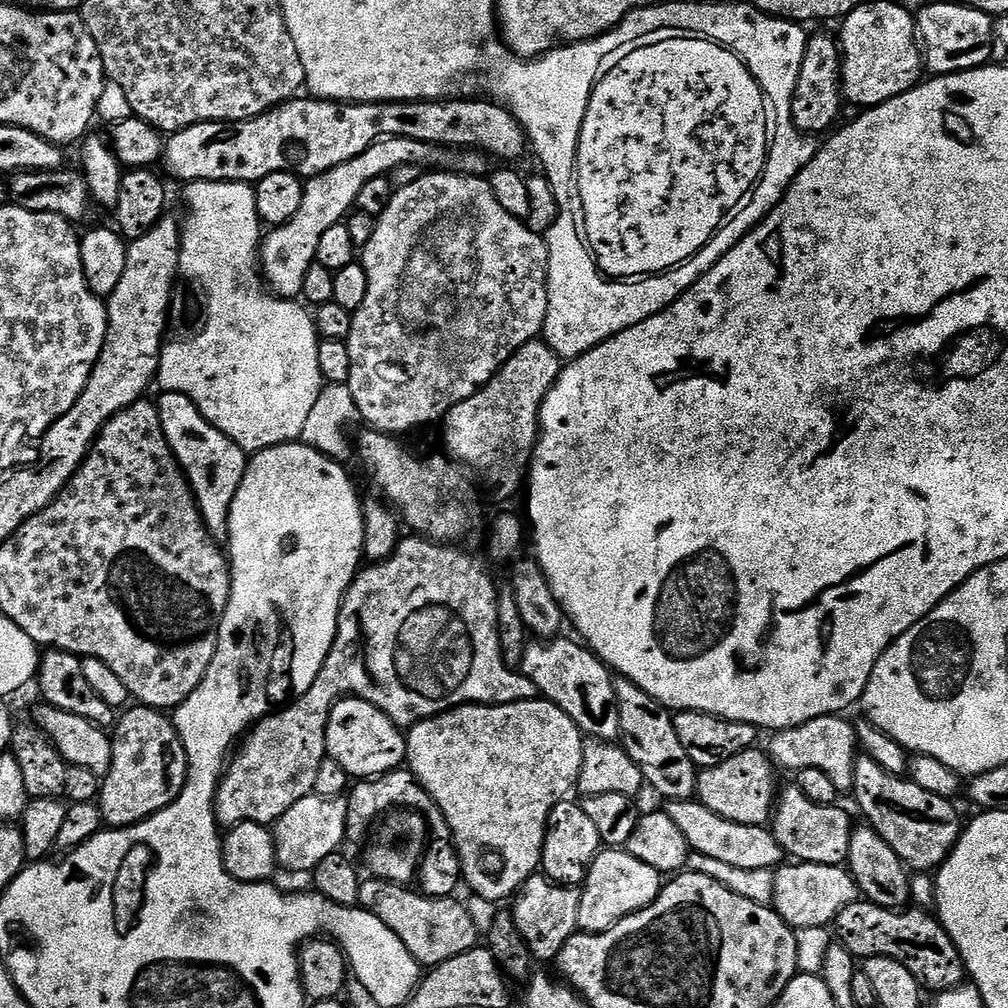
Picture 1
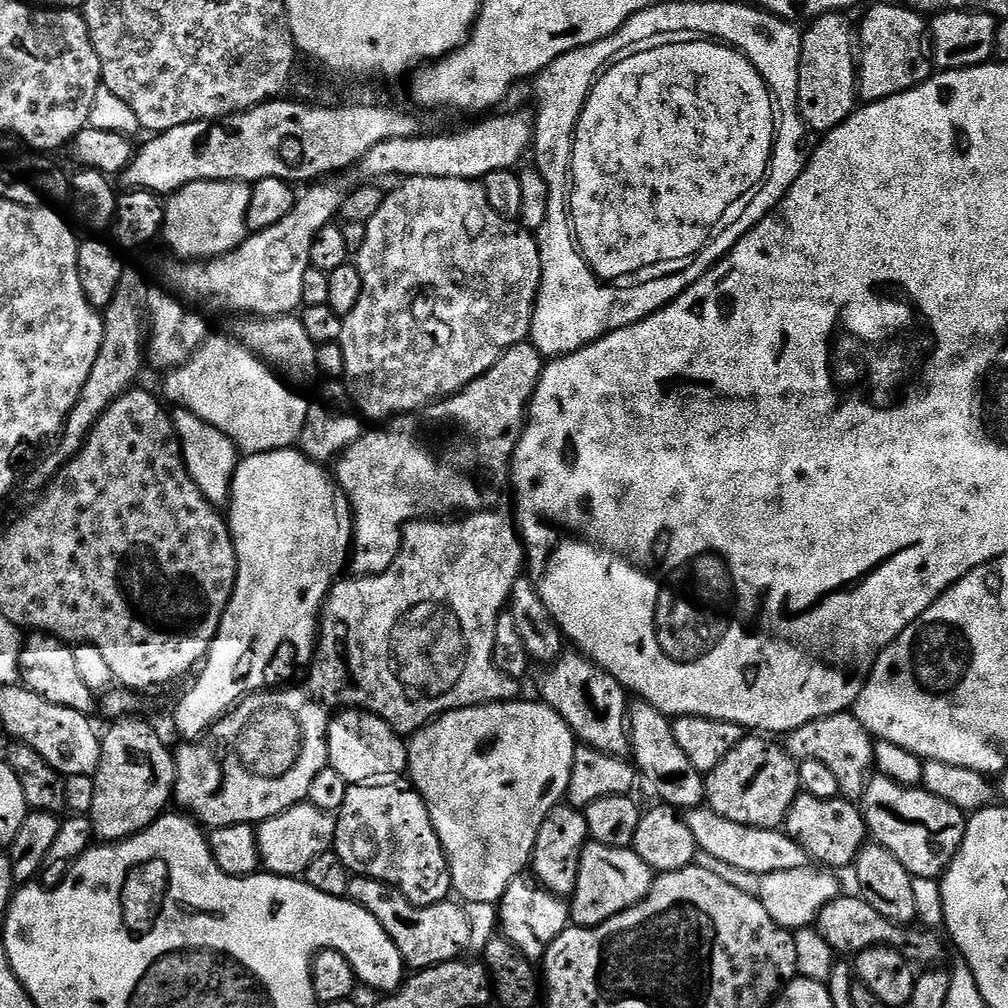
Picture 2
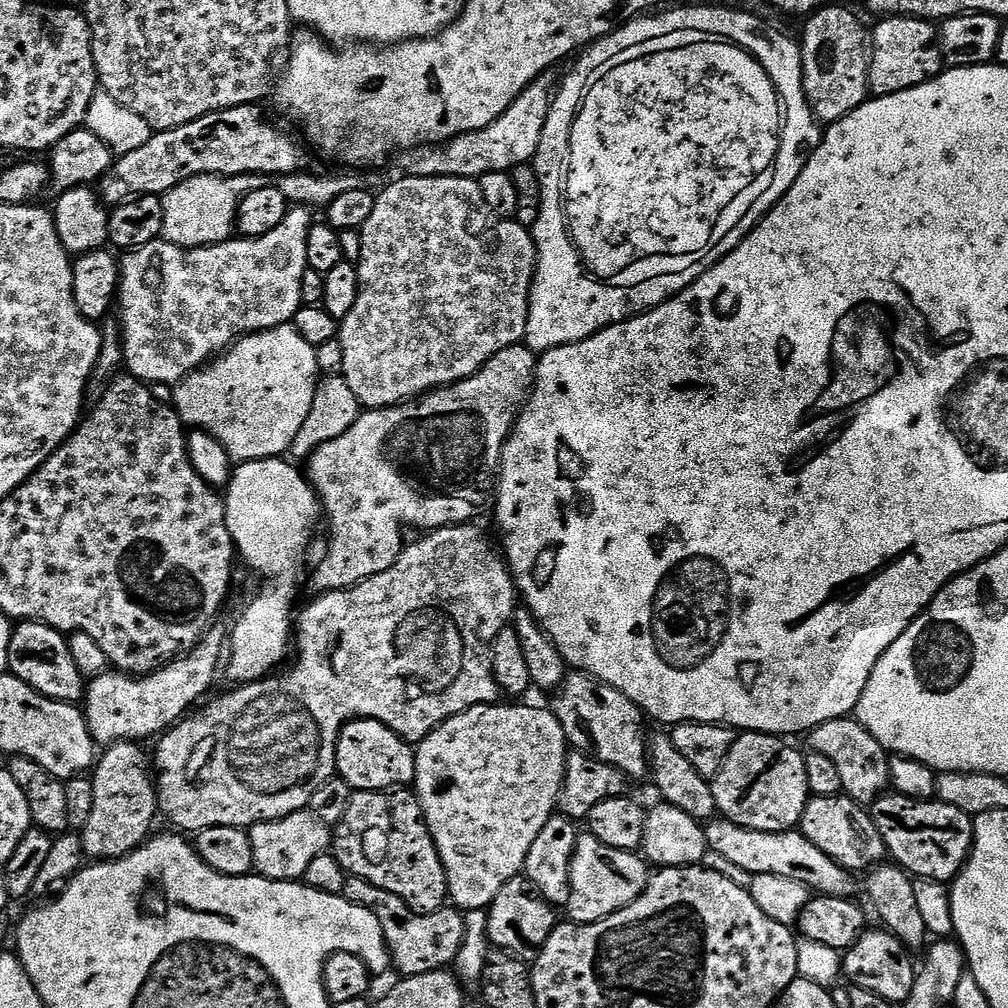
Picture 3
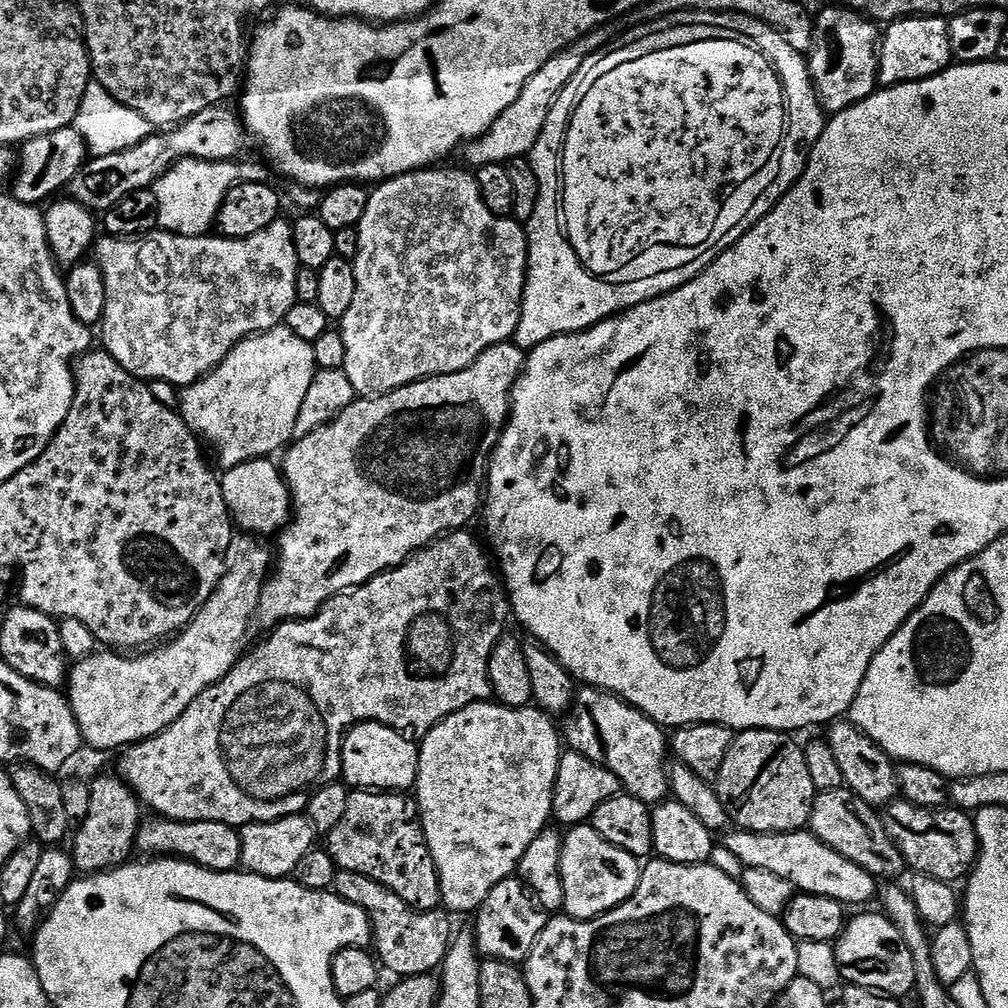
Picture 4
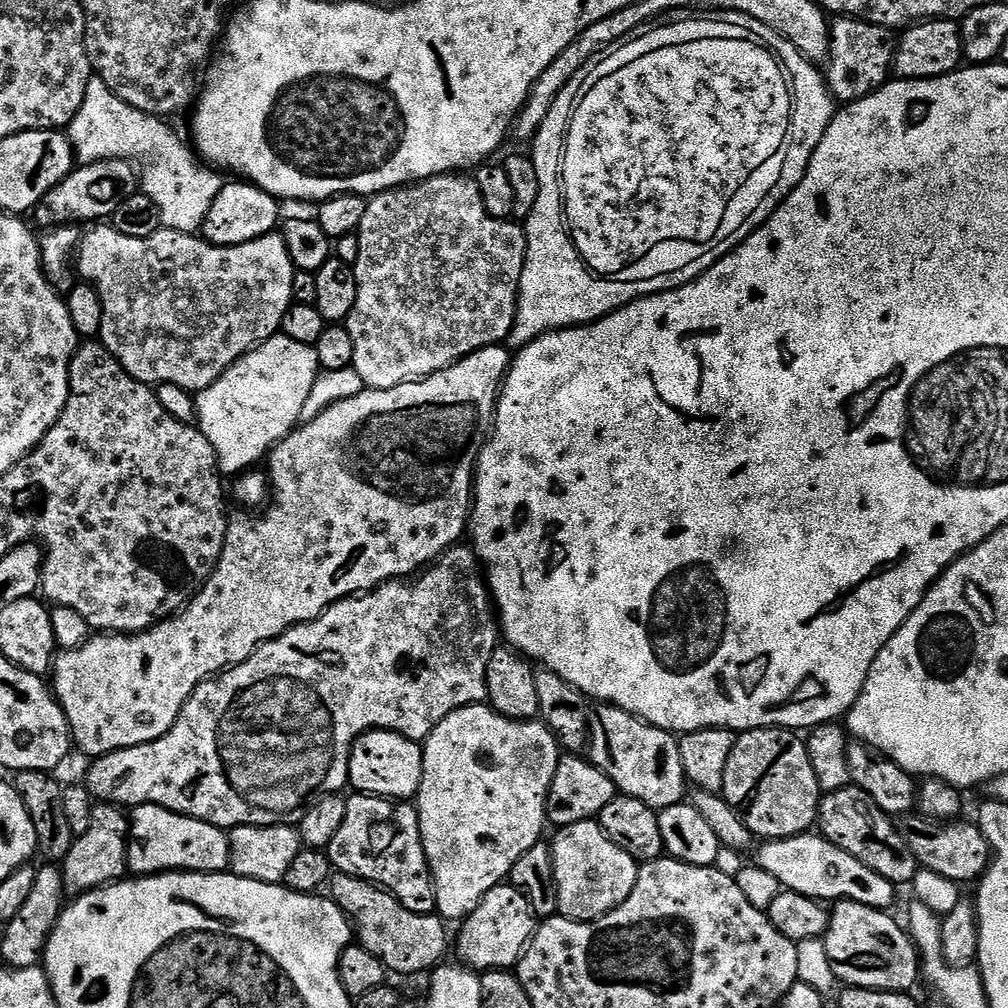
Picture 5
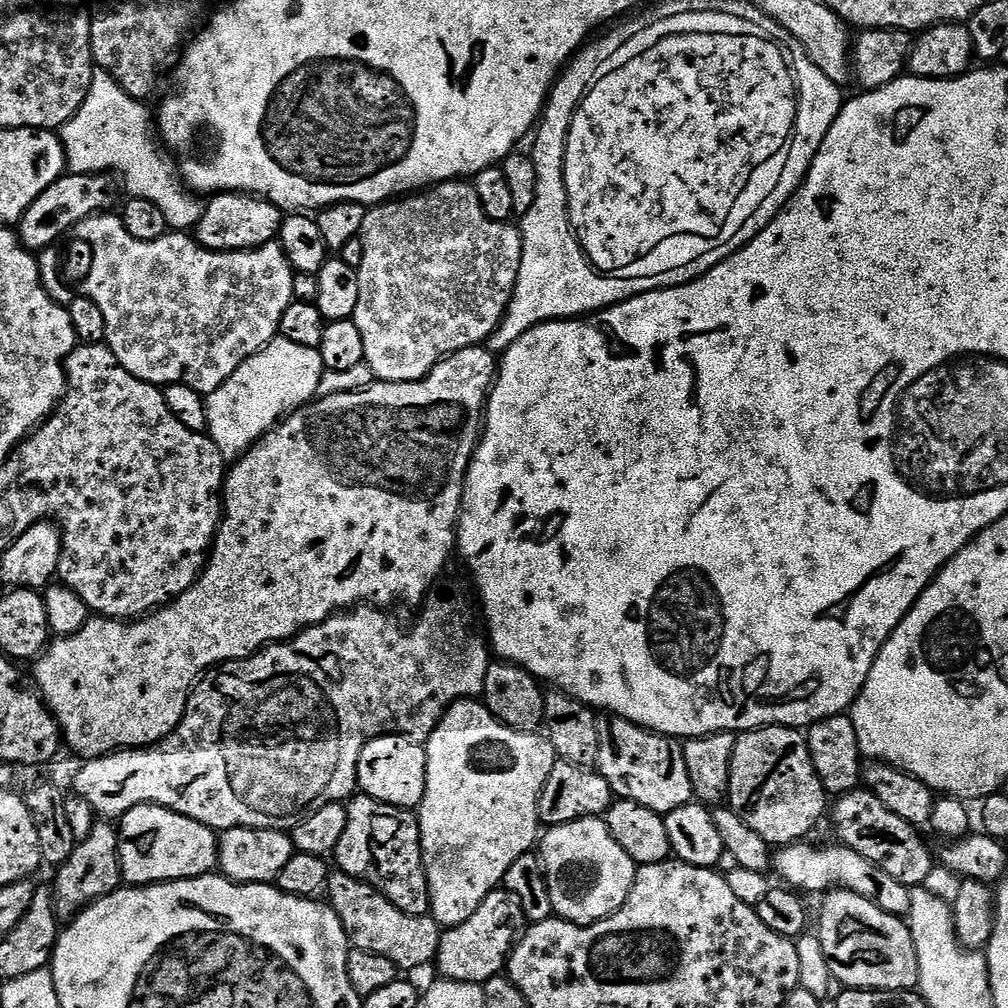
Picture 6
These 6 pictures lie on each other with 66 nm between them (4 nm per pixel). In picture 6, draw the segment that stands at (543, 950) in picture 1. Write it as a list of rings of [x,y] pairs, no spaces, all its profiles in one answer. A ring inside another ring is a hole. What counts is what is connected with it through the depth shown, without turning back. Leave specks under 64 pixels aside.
[[[503,890],[492,892],[482,906],[478,906],[478,910],[466,918],[466,922],[441,931],[434,968],[440,971],[439,975],[445,980],[482,986],[505,971],[508,956],[515,948],[525,924],[522,906],[518,906],[518,900],[512,894]]]

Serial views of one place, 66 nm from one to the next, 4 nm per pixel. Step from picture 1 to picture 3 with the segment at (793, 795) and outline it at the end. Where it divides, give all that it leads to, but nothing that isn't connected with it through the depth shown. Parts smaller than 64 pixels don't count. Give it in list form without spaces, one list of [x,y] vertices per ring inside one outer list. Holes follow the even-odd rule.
[[[843,794],[812,796],[802,814],[798,830],[806,839],[814,842],[814,846],[818,846],[822,854],[834,858],[838,866],[853,874],[859,874],[860,871],[863,873],[875,868],[877,864],[885,863],[888,856],[888,847],[882,834],[878,834],[878,826],[874,826],[871,811]]]

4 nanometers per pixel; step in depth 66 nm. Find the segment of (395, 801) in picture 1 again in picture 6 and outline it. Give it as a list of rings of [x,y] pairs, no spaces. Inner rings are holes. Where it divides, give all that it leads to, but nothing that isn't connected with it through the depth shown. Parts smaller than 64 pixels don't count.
[[[356,794],[347,801],[346,831],[334,853],[335,867],[378,890],[398,910],[429,915],[430,894],[420,845],[420,822],[415,811],[395,808],[373,796]]]

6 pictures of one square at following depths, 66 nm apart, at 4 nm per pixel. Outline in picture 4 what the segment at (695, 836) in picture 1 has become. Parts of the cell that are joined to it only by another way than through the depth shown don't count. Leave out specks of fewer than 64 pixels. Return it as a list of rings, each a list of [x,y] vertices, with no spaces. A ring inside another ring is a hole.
[[[732,830],[723,837],[722,844],[726,850],[734,854],[734,857],[738,858],[738,861],[744,864],[745,868],[770,870],[770,874],[778,874],[778,878],[786,878],[786,882],[790,882],[793,889],[800,892],[834,898],[846,906],[853,906],[852,904],[868,906],[871,905],[868,904],[871,900],[877,899],[877,877],[862,870],[862,866],[854,866],[850,858],[842,858],[838,850],[830,850],[830,846],[826,846],[818,837],[812,835],[811,831],[745,832]]]

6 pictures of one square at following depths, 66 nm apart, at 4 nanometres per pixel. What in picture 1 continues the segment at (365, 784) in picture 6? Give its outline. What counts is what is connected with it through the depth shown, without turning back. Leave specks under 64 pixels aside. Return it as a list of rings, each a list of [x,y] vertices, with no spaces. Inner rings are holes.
[[[345,696],[330,710],[326,746],[330,759],[338,762],[349,777],[360,780],[386,776],[401,767],[408,758],[408,742],[402,729],[385,712],[378,710],[378,706],[356,696]]]

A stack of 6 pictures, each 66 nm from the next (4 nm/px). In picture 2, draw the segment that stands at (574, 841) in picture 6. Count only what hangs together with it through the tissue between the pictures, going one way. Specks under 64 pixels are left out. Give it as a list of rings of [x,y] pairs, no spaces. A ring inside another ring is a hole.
[[[590,842],[584,848],[578,870],[578,890],[570,897],[573,925],[593,928],[644,900],[652,889],[654,873],[631,848],[611,848]]]

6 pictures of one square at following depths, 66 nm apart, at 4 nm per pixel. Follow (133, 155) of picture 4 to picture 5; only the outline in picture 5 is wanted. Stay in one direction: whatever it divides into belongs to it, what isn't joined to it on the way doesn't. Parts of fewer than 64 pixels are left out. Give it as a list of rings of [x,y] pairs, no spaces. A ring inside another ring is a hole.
[[[127,160],[80,164],[73,167],[72,173],[62,178],[62,182],[54,186],[54,190],[50,190],[39,200],[34,209],[34,224],[37,229],[51,230],[64,225],[84,226],[89,222],[104,222],[111,218],[118,206],[122,206],[122,202],[126,202],[126,198],[137,195],[137,192],[138,172]]]

